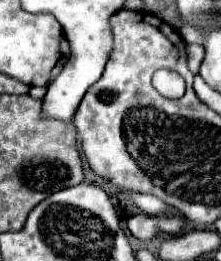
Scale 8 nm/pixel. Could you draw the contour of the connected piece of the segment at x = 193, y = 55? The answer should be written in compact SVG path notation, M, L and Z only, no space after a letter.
M187 44L187 64L189 64L189 70L193 74L199 72L201 60L203 60L203 46L199 46L199 44Z

